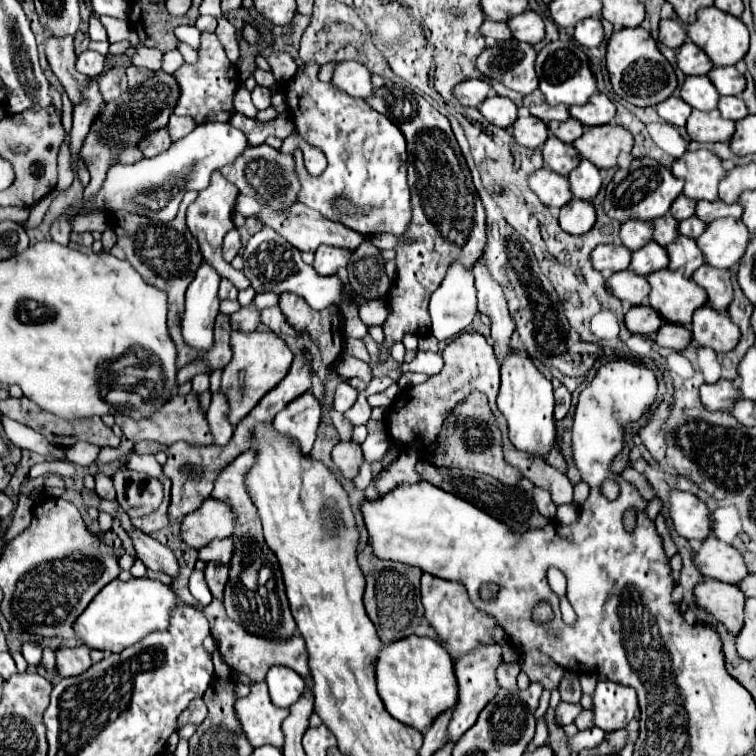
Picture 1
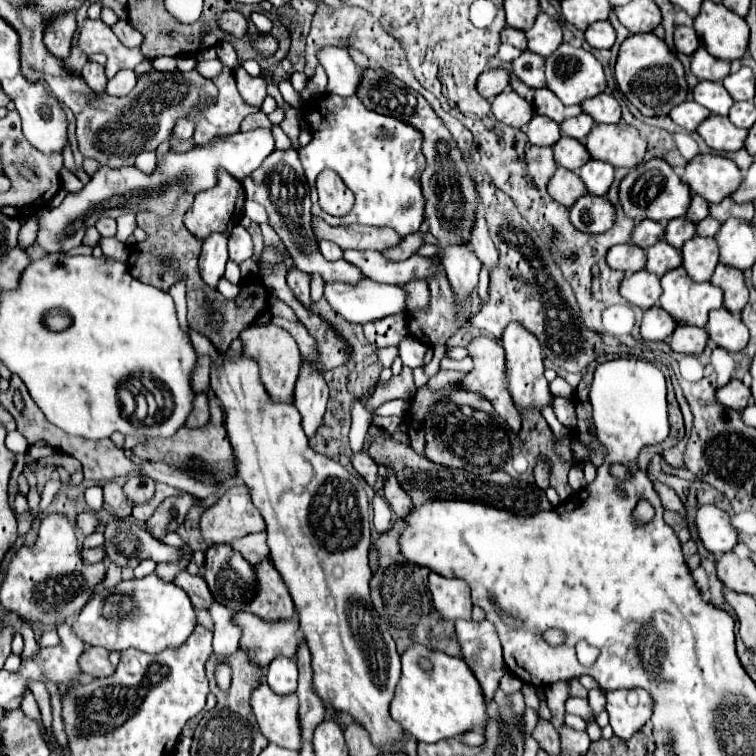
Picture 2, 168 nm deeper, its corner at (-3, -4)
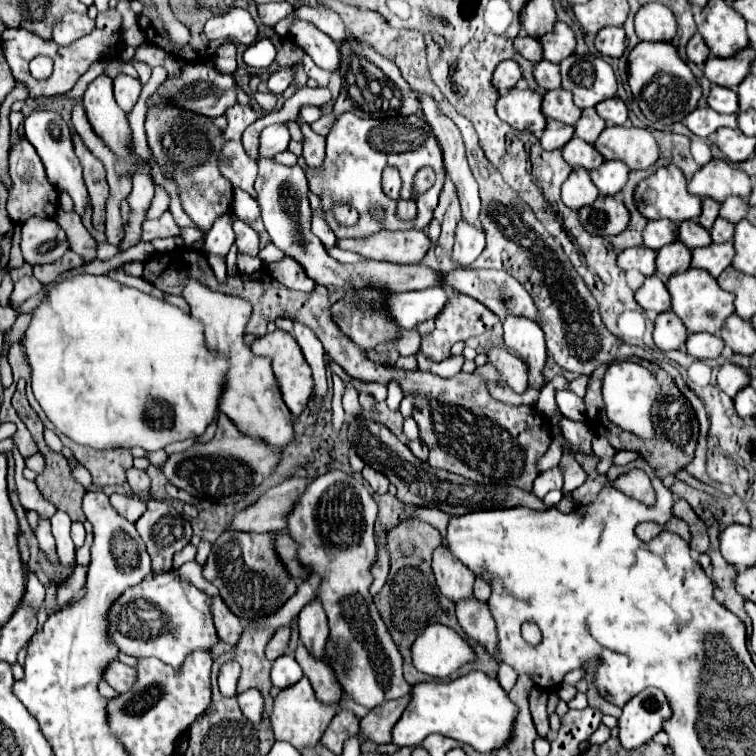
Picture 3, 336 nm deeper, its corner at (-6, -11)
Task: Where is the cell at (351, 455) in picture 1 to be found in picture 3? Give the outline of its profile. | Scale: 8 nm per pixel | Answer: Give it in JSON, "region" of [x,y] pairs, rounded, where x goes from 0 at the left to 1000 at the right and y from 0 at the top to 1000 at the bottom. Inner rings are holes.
{"region":[[[481,616],[479,630],[481,630],[481,635],[492,643],[492,648],[495,648],[495,651],[500,651],[500,653],[511,653],[511,651],[513,651],[516,638],[513,638],[513,632],[511,632],[508,627],[497,624],[497,622],[495,622],[495,619],[489,619],[489,616]]]}

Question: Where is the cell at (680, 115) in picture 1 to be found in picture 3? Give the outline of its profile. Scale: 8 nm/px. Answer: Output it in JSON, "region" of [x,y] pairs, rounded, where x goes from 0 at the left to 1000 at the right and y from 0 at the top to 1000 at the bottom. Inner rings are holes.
{"region":[[[921,143],[918,148],[913,148],[907,156],[905,156],[905,164],[910,167],[913,175],[918,175],[921,180],[929,180],[929,183],[937,183],[942,180],[950,169],[955,167],[963,167],[963,169],[976,169],[974,164],[974,151],[952,151],[942,143]]]}

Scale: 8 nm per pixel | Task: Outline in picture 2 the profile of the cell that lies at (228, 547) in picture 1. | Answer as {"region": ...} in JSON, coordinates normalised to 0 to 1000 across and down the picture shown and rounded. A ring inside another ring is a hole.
{"region":[[[340,705],[340,708],[327,708],[321,713],[313,713],[313,716],[306,716],[303,721],[308,721],[313,726],[313,731],[319,731],[332,747],[343,745],[348,737],[356,737],[356,726],[353,726],[353,718],[351,718],[353,708],[351,705]]]}

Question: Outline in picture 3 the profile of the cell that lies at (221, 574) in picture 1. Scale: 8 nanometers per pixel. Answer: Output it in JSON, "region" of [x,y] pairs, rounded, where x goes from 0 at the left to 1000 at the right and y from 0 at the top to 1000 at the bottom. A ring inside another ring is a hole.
{"region":[[[299,701],[280,720],[280,730],[267,751],[267,762],[291,780],[299,802],[320,820],[344,820],[368,810],[392,783],[389,767],[362,728],[362,712],[368,706],[378,706],[378,701],[349,706]]]}

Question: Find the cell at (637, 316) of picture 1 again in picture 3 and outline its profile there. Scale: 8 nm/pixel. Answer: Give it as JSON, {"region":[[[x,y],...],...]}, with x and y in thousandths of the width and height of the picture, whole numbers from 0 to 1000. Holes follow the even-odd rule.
{"region":[[[889,410],[870,415],[865,429],[865,452],[873,463],[899,463],[910,444],[910,434],[905,434],[902,423]]]}

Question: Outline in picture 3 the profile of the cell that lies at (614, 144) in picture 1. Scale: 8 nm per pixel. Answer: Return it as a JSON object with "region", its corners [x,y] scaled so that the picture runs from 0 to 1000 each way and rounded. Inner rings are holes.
{"region":[[[804,167],[786,196],[802,212],[828,214],[833,225],[854,225],[870,212],[870,190],[854,169]]]}

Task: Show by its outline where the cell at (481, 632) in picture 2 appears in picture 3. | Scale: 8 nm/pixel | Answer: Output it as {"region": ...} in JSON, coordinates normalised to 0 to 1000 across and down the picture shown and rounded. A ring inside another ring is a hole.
{"region":[[[624,788],[624,794],[611,794],[608,799],[603,799],[603,815],[614,836],[624,841],[627,847],[632,847],[635,852],[640,852],[646,865],[653,870],[656,854],[659,854],[656,852],[656,825],[646,807],[646,799]]]}

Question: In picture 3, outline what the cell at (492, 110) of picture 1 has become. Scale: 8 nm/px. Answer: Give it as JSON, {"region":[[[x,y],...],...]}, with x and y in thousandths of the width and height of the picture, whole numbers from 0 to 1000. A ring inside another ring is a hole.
{"region":[[[677,116],[656,135],[656,151],[664,161],[675,164],[683,172],[717,175],[722,169],[722,153],[714,146],[717,124],[696,116]]]}

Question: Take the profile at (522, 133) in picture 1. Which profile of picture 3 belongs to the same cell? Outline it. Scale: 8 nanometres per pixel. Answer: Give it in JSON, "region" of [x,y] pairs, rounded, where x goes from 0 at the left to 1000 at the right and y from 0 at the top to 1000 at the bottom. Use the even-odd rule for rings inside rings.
{"region":[[[725,159],[725,167],[714,188],[720,198],[735,198],[735,196],[743,196],[751,185],[757,185],[757,180],[759,180],[759,167],[741,164],[738,159]]]}

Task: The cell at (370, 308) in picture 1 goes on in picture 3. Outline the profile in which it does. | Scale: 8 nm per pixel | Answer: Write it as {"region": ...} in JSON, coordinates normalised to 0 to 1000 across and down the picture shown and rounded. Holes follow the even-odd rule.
{"region":[[[534,437],[534,442],[529,442],[529,450],[521,455],[532,471],[550,468],[556,463],[556,442],[550,437]]]}

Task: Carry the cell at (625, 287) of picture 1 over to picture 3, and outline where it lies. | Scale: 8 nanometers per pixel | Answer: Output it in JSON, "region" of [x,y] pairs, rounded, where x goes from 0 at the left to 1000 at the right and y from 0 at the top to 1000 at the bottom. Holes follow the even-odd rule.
{"region":[[[857,365],[852,376],[841,384],[841,399],[854,410],[854,413],[878,413],[886,410],[886,389],[881,376],[870,365]]]}

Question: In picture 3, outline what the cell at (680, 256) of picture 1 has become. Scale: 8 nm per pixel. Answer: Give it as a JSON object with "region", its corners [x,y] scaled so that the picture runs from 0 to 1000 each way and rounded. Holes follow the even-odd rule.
{"region":[[[966,320],[921,328],[921,331],[915,331],[915,354],[937,357],[937,360],[942,360],[944,368],[950,368],[968,349],[971,336],[974,336],[974,331]]]}

